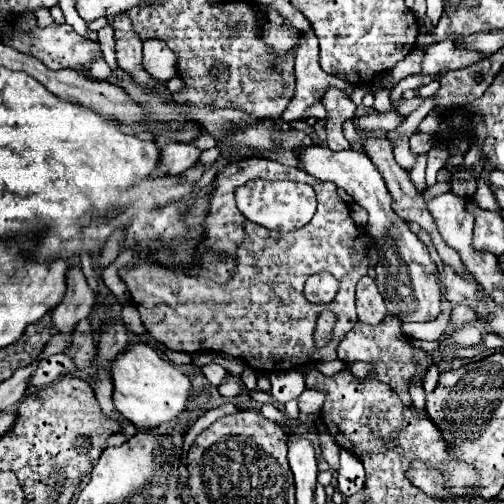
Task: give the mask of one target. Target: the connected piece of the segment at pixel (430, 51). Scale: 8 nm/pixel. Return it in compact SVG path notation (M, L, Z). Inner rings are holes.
M443 40L443 42L431 44L431 46L425 48L421 74L437 76L439 72L465 68L465 66L469 66L473 62L479 62L481 58L485 58L485 56L479 56L477 52L459 50L451 40Z

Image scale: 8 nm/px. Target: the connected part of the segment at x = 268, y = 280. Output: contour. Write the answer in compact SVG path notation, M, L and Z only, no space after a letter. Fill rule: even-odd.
M237 160L217 174L205 224L207 238L199 246L199 270L175 272L145 260L121 270L121 278L149 334L169 350L229 354L241 358L253 370L267 374L291 370L303 362L335 360L339 342L357 322L355 286L367 274L367 268L377 264L373 240L363 240L363 230L353 224L349 206L337 196L337 186L275 160ZM255 178L301 180L309 184L317 194L315 218L307 226L287 234L247 222L235 206L235 188ZM317 272L329 272L341 282L337 298L327 304L313 304L303 296L307 278ZM209 302L225 304L225 310L203 310ZM323 310L333 310L337 324L329 346L315 348L313 330Z

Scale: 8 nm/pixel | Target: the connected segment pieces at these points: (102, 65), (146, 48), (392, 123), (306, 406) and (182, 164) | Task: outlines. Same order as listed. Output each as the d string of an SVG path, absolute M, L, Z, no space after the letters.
M97 58L97 60L93 60L93 64L91 64L91 68L87 70L87 74L89 74L91 78L107 80L107 78L109 78L109 74L111 74L111 68L107 66L107 62L105 62L103 58Z
M149 40L143 44L143 66L161 82L169 82L173 76L177 76L175 54L161 40Z
M391 110L391 112L383 112L383 114L371 112L365 116L357 116L353 122L359 132L389 132L389 130L395 130L401 120L403 118L395 110Z
M305 390L299 398L299 410L303 414L317 414L319 408L323 406L323 394L319 390Z
M171 142L163 146L163 172L185 172L201 156L201 150L193 144Z

